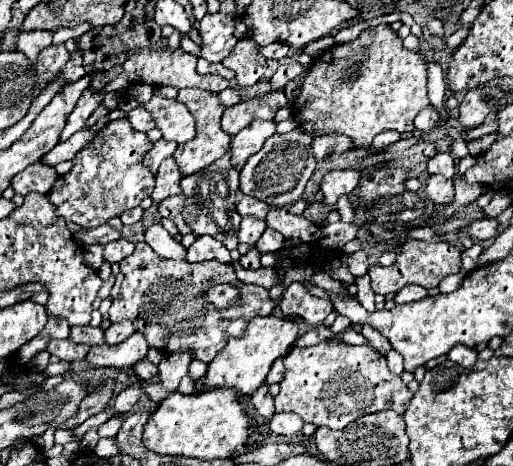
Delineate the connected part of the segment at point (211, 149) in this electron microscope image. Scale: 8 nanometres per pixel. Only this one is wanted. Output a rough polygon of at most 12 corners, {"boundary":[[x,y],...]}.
{"boundary":[[181,89],[177,99],[197,121],[197,135],[173,155],[183,175],[229,149],[225,107],[215,93]]}

